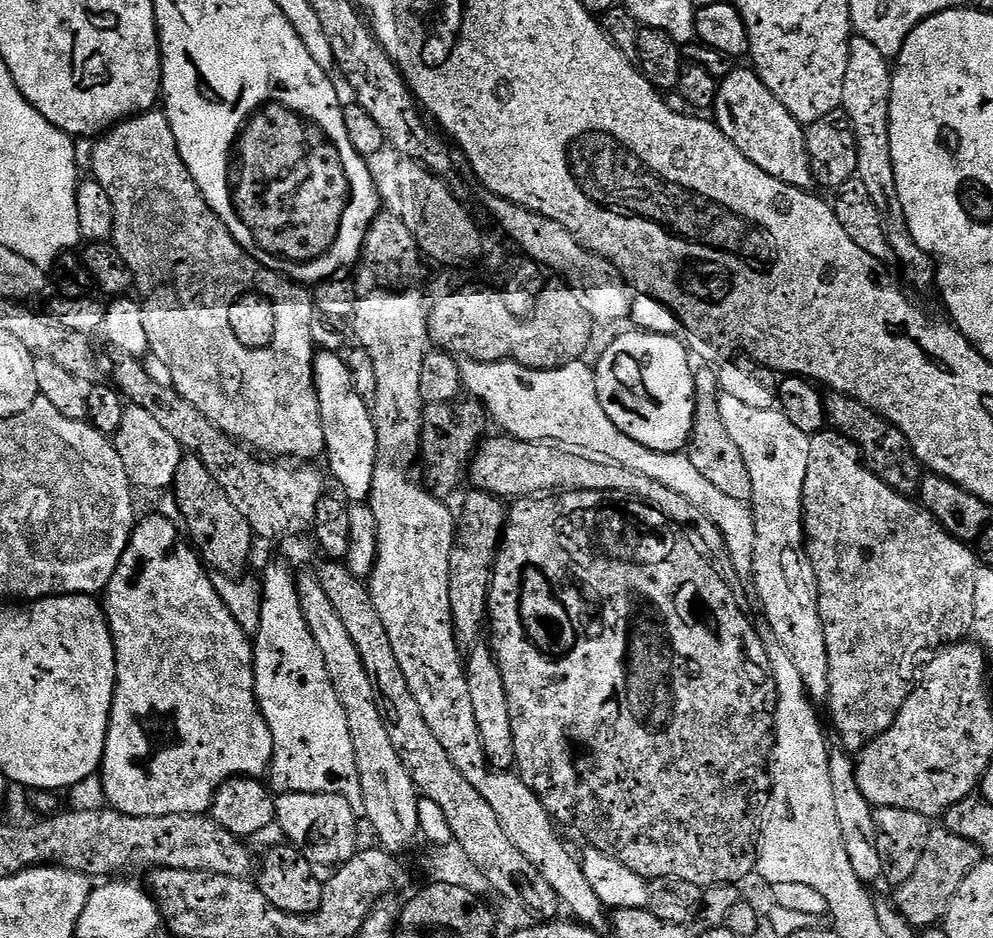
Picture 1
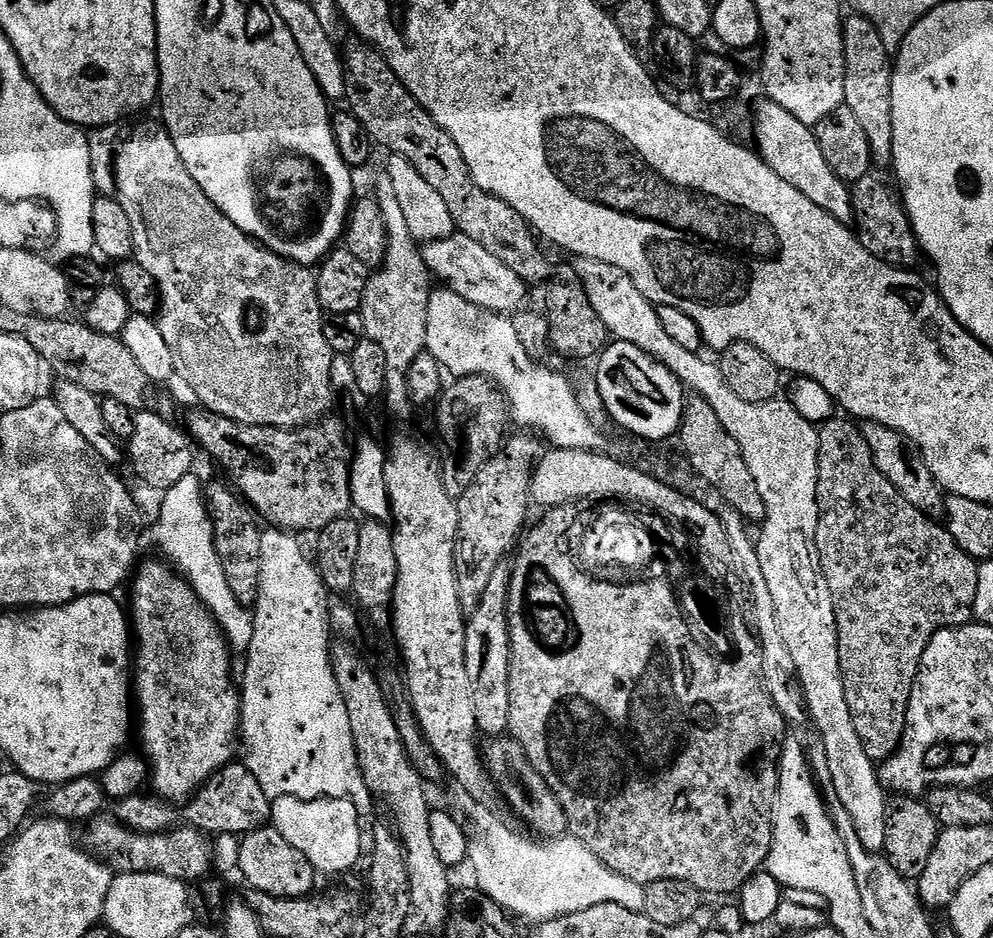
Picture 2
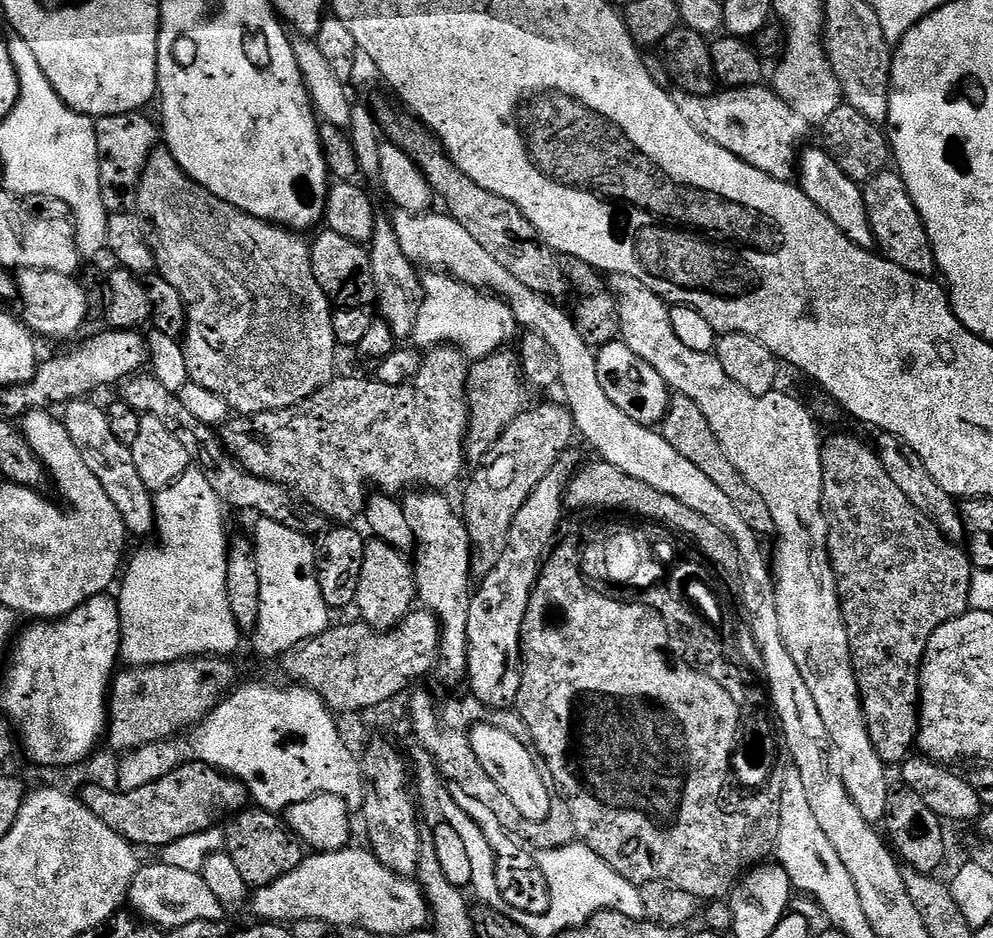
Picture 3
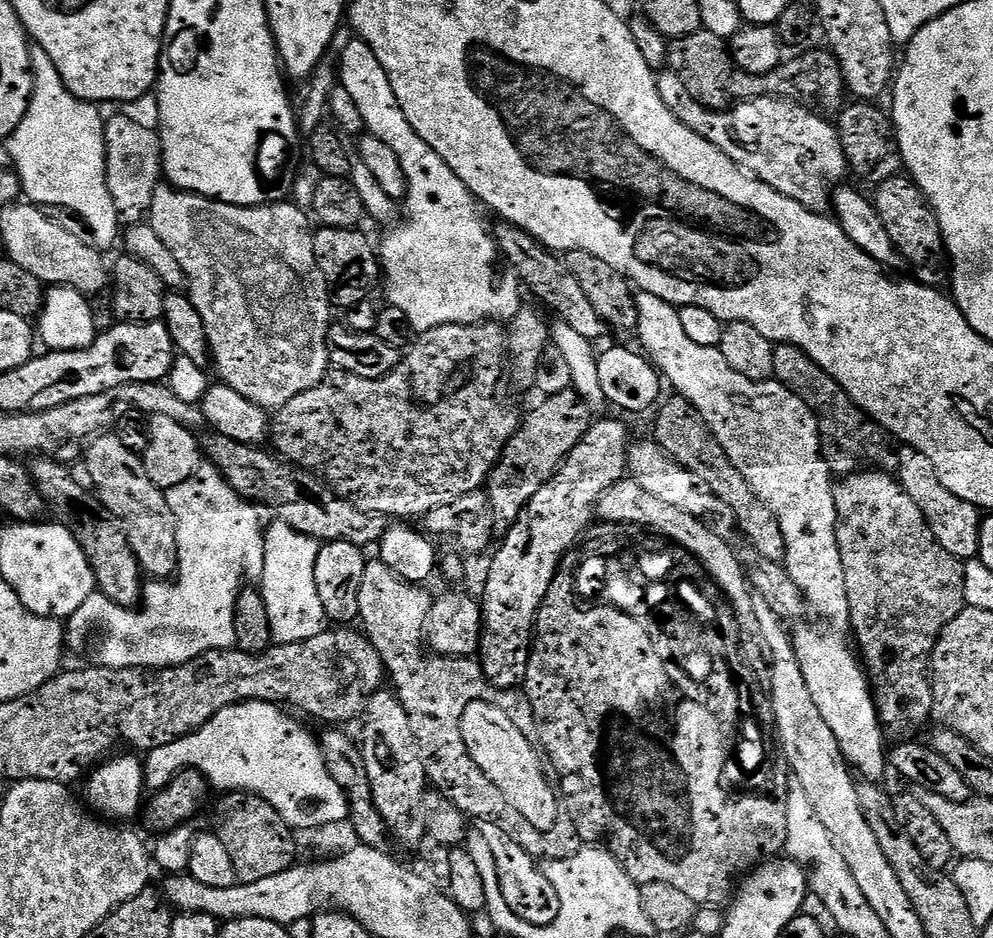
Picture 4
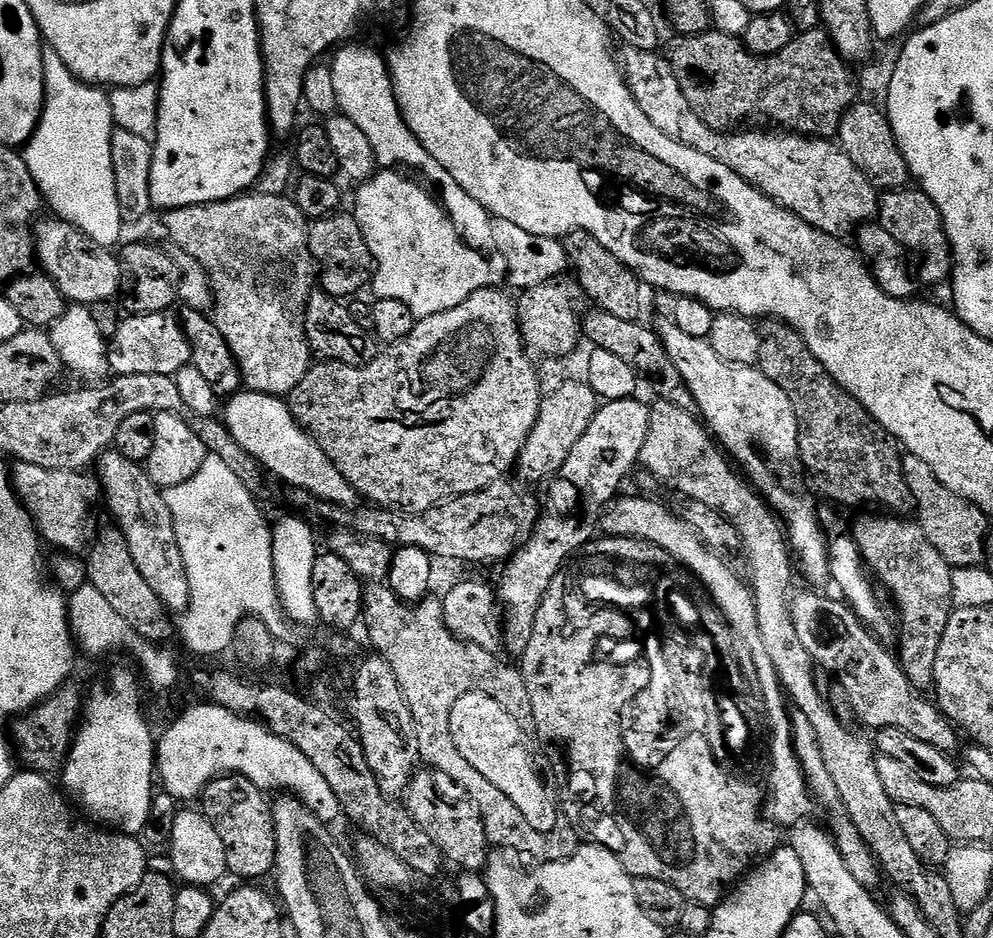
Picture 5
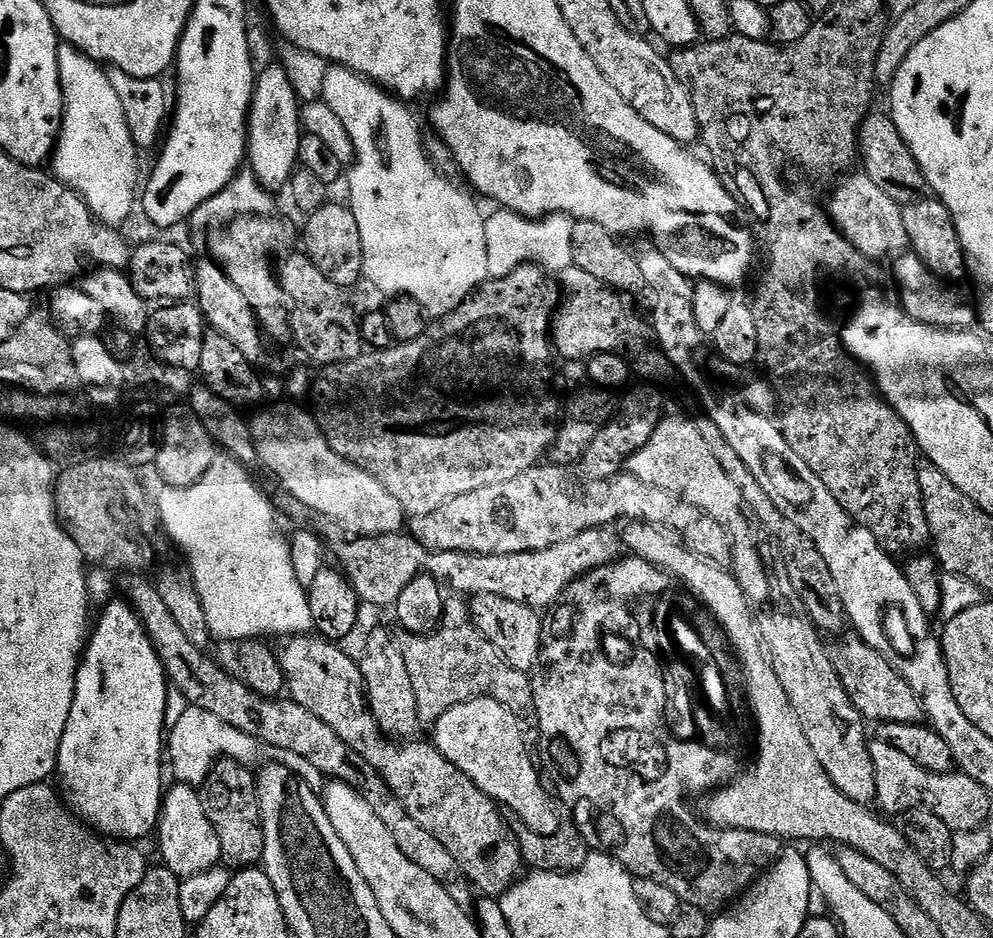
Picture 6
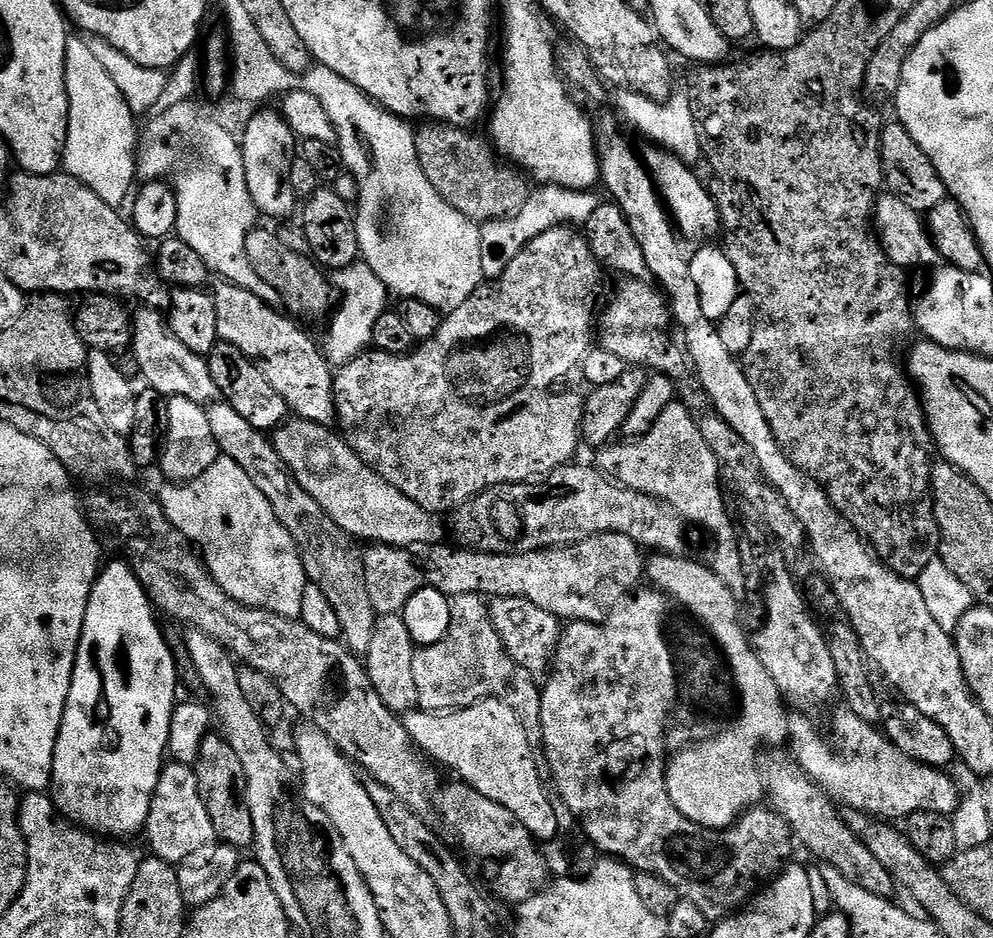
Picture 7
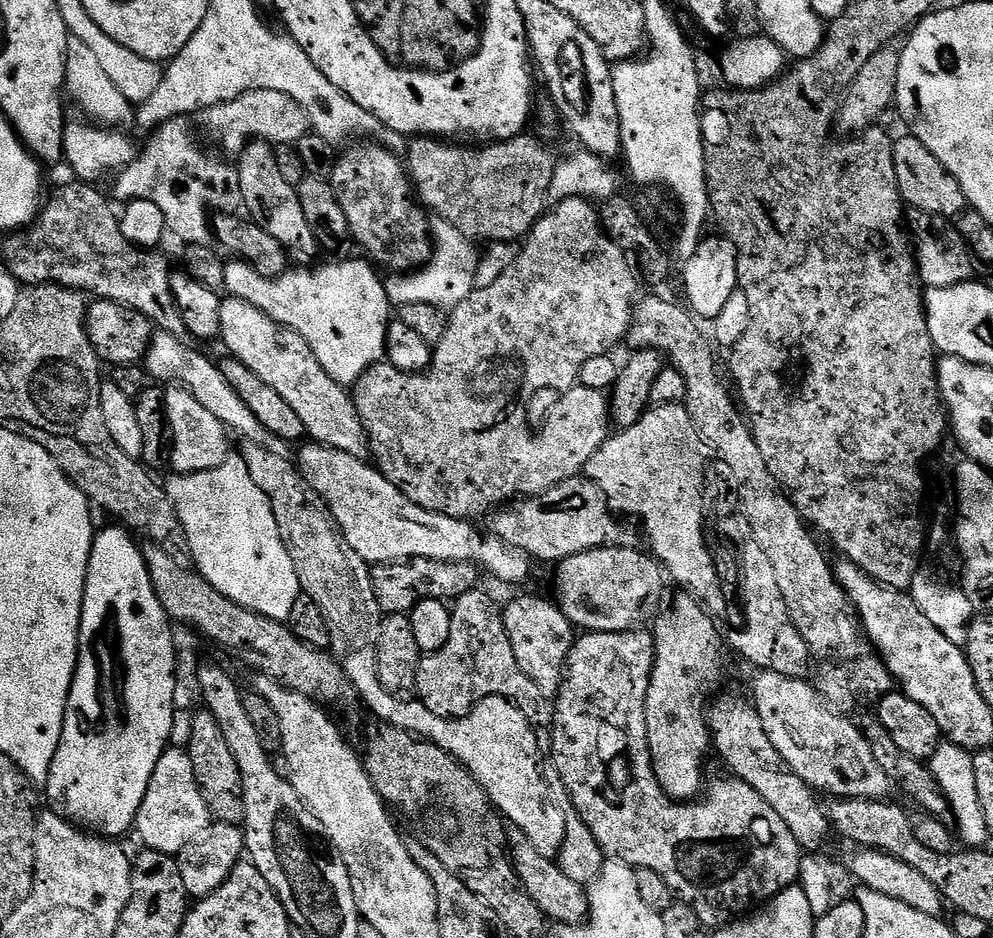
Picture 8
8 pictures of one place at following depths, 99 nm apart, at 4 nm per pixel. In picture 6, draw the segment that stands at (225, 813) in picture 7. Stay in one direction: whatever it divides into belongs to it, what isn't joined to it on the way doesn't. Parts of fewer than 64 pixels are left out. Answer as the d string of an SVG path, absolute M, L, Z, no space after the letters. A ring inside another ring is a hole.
M218 760L198 788L202 810L206 810L206 818L210 818L214 834L218 834L223 863L236 870L259 865L264 859L264 827L260 821L256 776L252 770L238 760Z

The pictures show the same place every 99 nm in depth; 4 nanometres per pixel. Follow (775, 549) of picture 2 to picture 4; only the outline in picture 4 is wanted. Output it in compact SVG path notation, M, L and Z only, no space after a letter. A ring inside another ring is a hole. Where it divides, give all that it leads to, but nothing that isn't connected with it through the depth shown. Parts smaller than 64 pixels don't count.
M641 291L636 292L636 305L638 322L634 332L640 335L639 347L643 355L667 383L668 380L672 383L671 391L675 395L685 396L694 410L698 410L714 434L718 446L722 446L728 461L736 467L738 474L742 474L742 478L746 478L756 497L770 506L774 518L778 518L778 526L782 526L782 538L786 538L786 554L782 563L788 570L788 577L803 594L805 605L809 609L813 608L824 623L812 624L809 628L800 628L791 633L798 666L802 666L802 678L806 678L806 687L810 689L810 698L814 698L814 706L818 706L818 714L822 714L826 726L834 730L834 738L838 738L838 746L848 761L849 769L856 771L857 768L865 781L882 781L884 771L887 773L890 768L890 756L886 748L884 752L886 729L876 712L874 693L865 669L858 663L857 653L848 649L852 619L846 594L846 574L842 570L842 554L838 550L836 537L836 507L832 493L834 476L828 471L828 463L820 454L818 422L806 402L786 390L786 386L782 386L775 378L766 381L747 380L727 365L719 347L698 346L683 330L677 305Z

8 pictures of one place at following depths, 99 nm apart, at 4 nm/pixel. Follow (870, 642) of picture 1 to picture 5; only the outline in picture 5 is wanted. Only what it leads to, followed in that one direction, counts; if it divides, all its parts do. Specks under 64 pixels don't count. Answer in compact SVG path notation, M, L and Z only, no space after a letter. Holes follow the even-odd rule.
M876 514L880 516L864 516L856 524L856 532L854 531L854 539L856 545L860 548L860 553L864 555L864 563L868 565L871 575L875 577L881 585L885 584L886 587L892 591L892 596L896 599L896 604L900 607L900 616L898 612L898 620L904 623L904 637L900 640L900 652L898 651L898 659L900 661L900 667L904 669L904 672L910 678L910 682L921 690L928 690L933 687L934 684L934 662L936 661L936 655L938 654L938 646L942 642L942 636L946 634L946 626L948 625L948 619L951 618L954 611L954 605L952 602L952 565L946 562L946 558L942 558L942 554L938 554L938 550L934 550L934 546L930 546L930 538L926 538L923 527L919 523L904 520L908 518L901 518L896 514Z

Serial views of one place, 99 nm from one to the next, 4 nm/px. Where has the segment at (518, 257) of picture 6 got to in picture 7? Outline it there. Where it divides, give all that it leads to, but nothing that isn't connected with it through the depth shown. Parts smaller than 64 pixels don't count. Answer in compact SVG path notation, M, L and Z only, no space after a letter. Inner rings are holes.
M540 186L535 189L529 195L528 201L519 208L517 212L513 212L511 216L505 216L502 220L486 220L480 224L480 241L478 242L478 251L479 255L482 257L482 274L484 275L485 281L491 282L496 279L496 277L501 276L503 272L506 270L506 266L510 266L510 262L517 256L525 246L528 245L531 240L534 238L541 236L546 230L550 230L551 228L558 228L561 226L582 226L584 223L588 221L590 218L590 214L594 214L594 210L600 203L602 203L601 197L596 197L597 193L592 190L573 190L571 188L558 188L555 186Z

